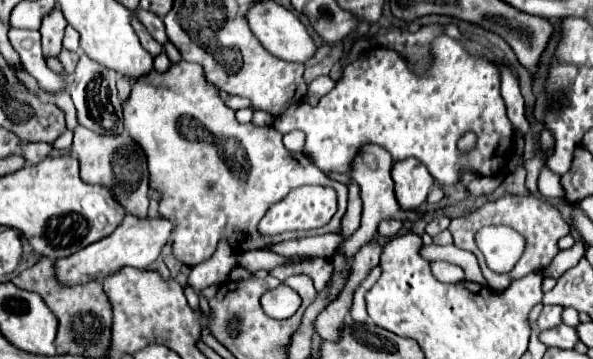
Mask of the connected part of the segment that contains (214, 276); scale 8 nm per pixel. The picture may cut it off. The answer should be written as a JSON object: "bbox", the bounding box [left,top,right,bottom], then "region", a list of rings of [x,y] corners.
{"bbox":[188,242,238,290],"region":[[[220,242],[218,250],[214,252],[212,258],[208,258],[206,262],[192,268],[192,272],[188,276],[188,284],[194,290],[202,290],[202,288],[206,288],[210,284],[224,282],[228,278],[230,270],[236,264],[238,264],[236,262],[236,252],[226,242]]]}

